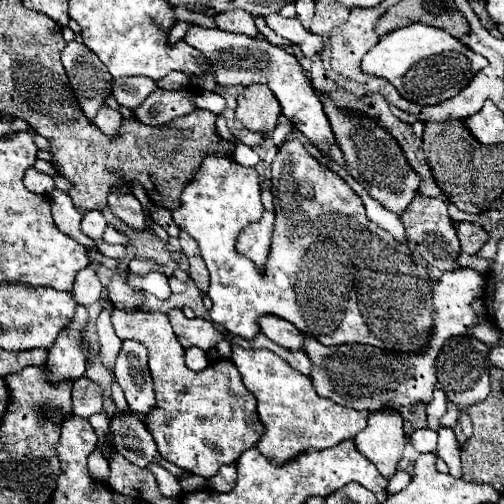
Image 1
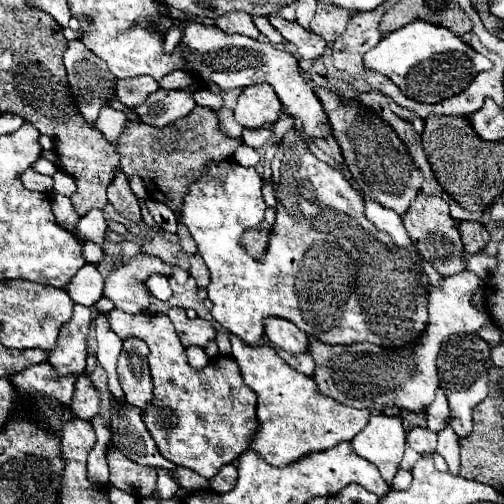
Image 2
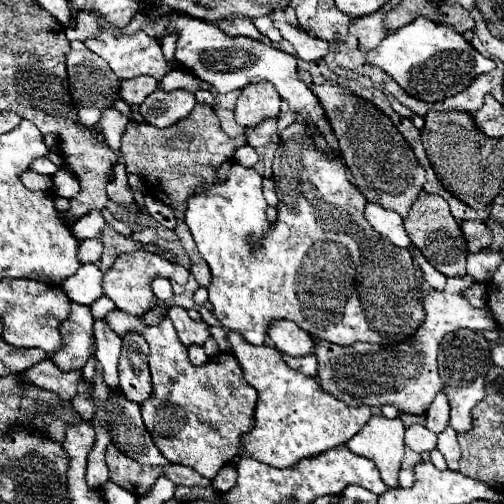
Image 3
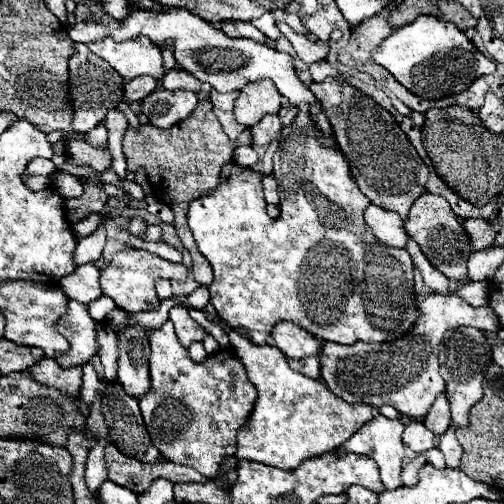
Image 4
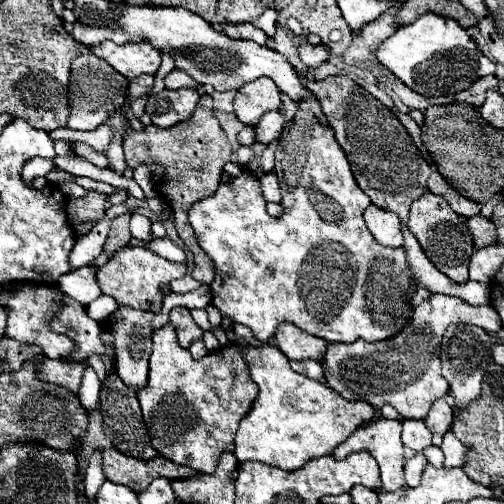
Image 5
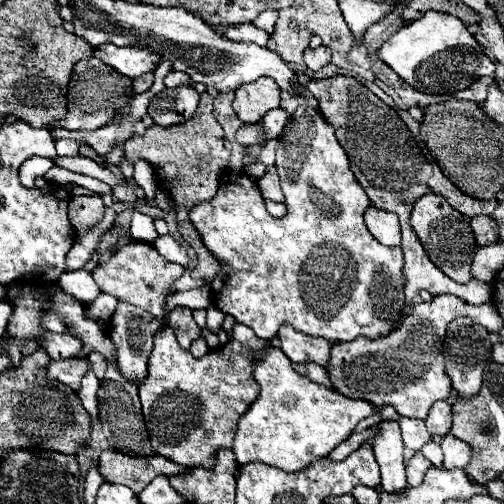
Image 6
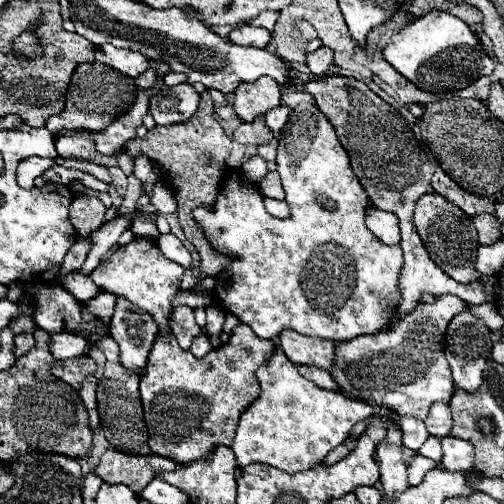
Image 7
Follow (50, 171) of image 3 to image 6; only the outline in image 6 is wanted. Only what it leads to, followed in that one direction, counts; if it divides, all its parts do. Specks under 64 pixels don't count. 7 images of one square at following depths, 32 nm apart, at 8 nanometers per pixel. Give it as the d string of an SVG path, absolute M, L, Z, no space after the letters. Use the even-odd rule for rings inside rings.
M32 156L32 158L24 160L24 164L20 166L20 184L26 188L34 188L34 178L44 176L52 166L54 166L54 160L50 160L50 158Z

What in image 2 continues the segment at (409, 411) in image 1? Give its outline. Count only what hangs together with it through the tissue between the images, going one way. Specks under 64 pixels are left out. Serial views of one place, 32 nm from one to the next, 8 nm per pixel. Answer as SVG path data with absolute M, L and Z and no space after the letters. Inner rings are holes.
M400 412L400 418L404 422L404 430L410 430L414 426L426 426L424 412Z

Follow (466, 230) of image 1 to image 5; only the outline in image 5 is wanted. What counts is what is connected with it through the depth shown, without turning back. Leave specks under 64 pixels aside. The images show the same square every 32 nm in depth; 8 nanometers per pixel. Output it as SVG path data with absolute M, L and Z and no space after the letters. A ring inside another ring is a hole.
M474 216L468 220L468 228L474 236L474 246L476 248L484 248L490 244L496 244L498 232L496 232L496 224L490 218L484 216Z

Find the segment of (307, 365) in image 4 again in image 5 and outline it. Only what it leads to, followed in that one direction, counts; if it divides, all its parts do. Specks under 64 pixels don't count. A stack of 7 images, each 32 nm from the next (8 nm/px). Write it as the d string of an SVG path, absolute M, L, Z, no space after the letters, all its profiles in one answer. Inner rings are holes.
M304 360L304 362L290 362L292 368L316 382L322 382L326 384L326 378L324 378L324 368L322 364L316 364L316 360Z

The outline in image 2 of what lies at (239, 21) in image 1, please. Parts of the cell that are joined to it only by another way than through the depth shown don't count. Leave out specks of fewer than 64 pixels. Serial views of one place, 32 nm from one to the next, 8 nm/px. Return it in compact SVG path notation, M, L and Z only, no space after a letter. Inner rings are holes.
M230 12L228 16L220 16L216 20L216 26L220 30L224 30L226 34L242 34L242 36L250 36L250 38L260 38L260 32L254 26L252 18L250 16L244 16L244 14Z

